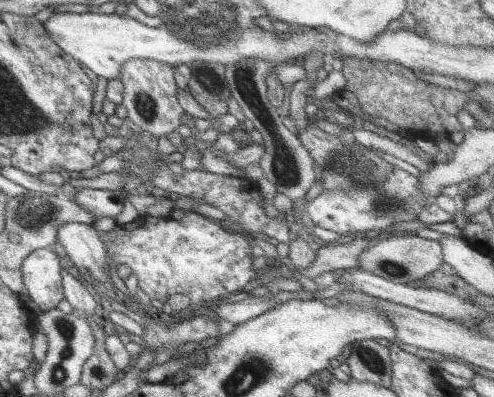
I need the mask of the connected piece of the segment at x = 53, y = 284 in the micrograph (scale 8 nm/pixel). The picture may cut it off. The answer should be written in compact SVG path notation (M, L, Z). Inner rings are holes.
M48 247L33 251L23 261L20 270L22 274L21 278L23 279L23 286L25 286L25 292L27 292L24 298L36 312L57 309L57 304L59 304L59 302L61 302L61 300L64 298L64 292L61 283L61 270L63 270L63 267L61 267L61 262L59 259L60 257L57 255L55 250L52 250L52 248Z

